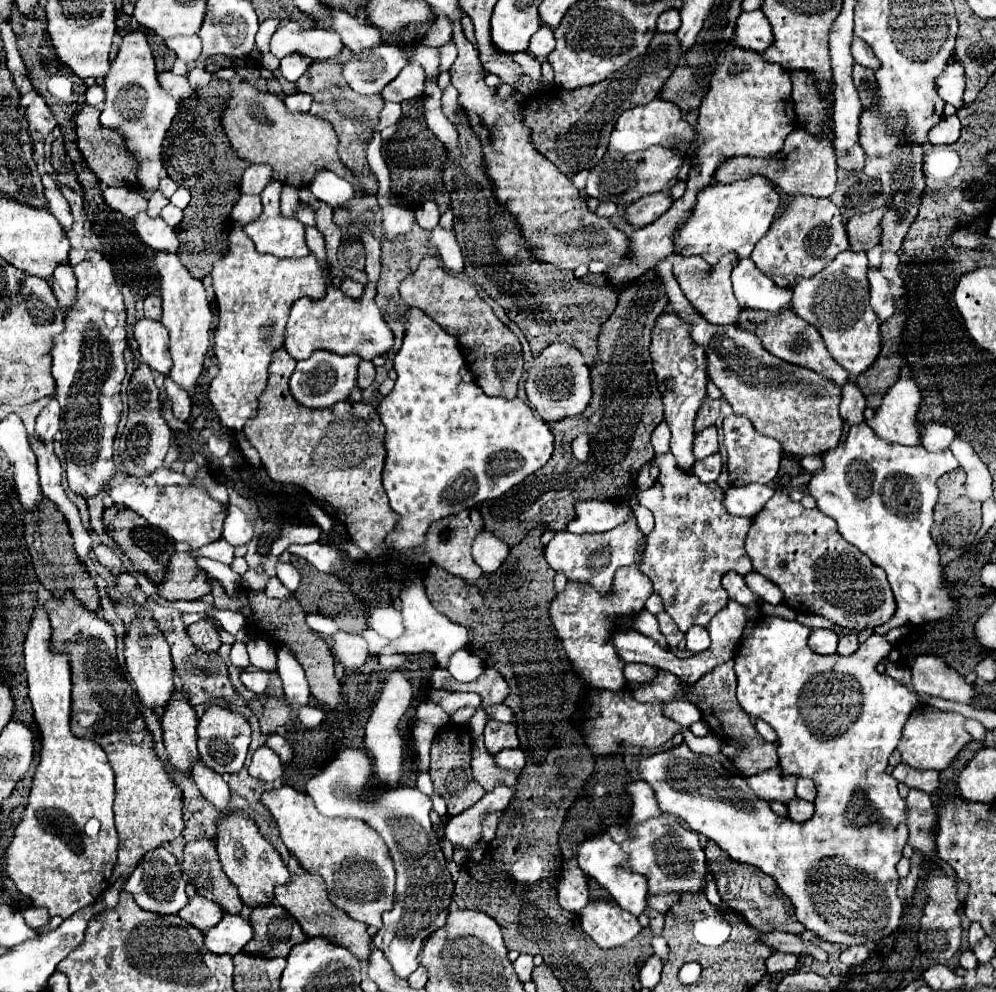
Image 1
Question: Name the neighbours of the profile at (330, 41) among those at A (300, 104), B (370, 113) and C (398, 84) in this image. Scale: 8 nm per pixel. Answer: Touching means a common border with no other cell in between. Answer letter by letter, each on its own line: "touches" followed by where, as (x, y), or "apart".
A: apart
B: touches (330, 58)
C: apart

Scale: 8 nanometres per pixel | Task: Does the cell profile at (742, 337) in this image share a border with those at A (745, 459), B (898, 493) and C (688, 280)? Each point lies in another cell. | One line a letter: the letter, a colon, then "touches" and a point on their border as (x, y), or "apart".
A: touches (759, 432)
B: touches (830, 448)
C: touches (690, 301)

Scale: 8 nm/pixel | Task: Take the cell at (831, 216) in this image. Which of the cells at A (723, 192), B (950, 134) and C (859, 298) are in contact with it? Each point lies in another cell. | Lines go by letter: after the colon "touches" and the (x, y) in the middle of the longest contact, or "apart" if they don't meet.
A: touches (765, 234)
B: apart
C: touches (821, 270)

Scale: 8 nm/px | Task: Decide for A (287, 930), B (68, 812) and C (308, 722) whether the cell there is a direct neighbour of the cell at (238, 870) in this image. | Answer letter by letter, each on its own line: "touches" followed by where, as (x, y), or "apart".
A: touches (264, 904)
B: apart
C: apart

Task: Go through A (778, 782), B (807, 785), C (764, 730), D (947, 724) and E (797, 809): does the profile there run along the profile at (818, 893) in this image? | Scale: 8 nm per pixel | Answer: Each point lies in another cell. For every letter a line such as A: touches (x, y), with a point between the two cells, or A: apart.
A: touches (753, 794)
B: touches (812, 782)
C: touches (770, 726)
D: touches (904, 724)
E: touches (805, 820)

